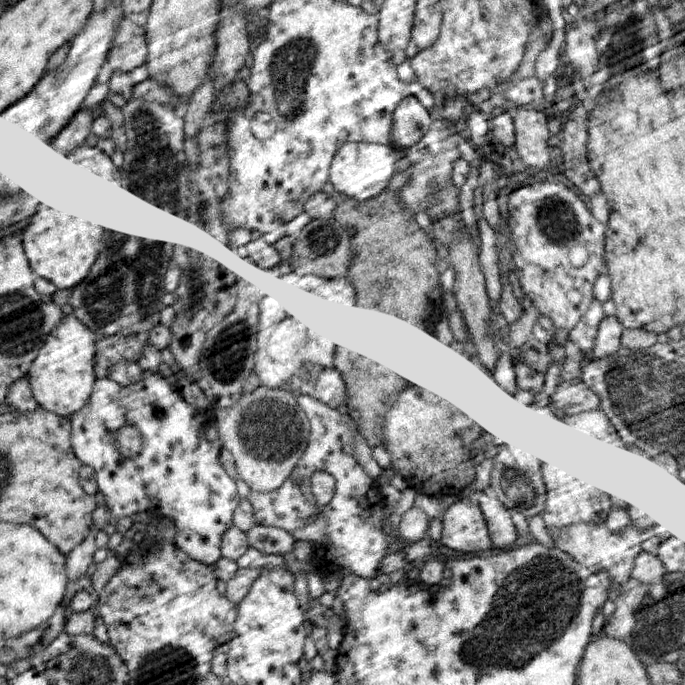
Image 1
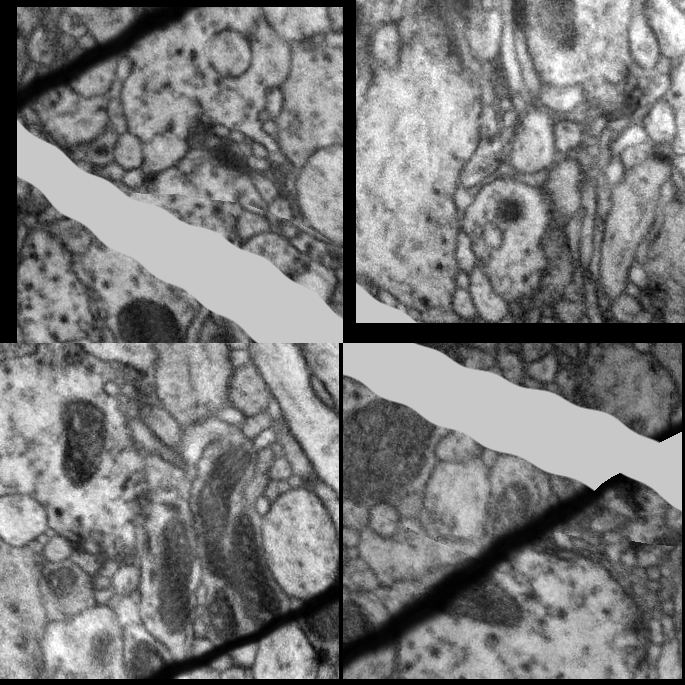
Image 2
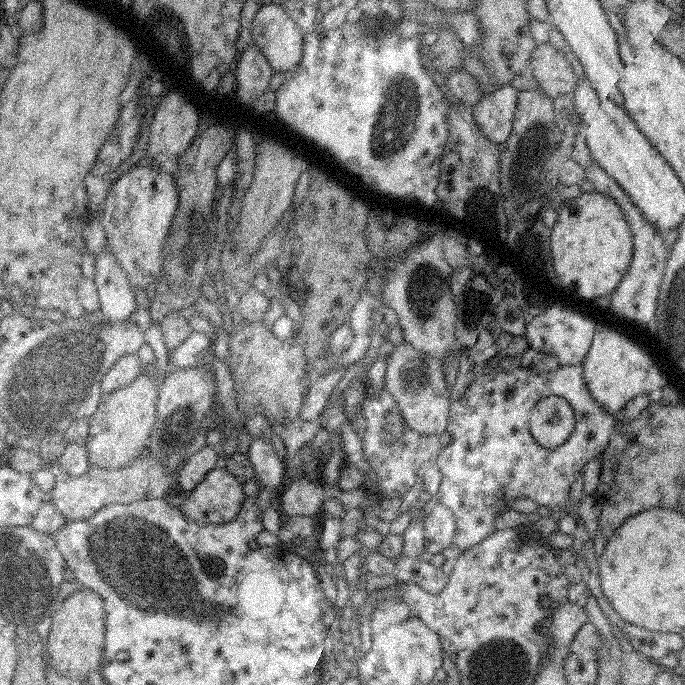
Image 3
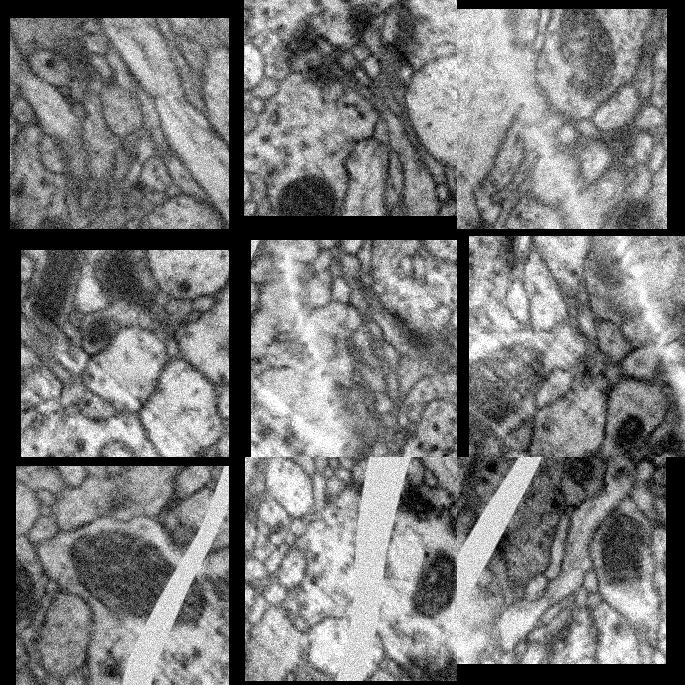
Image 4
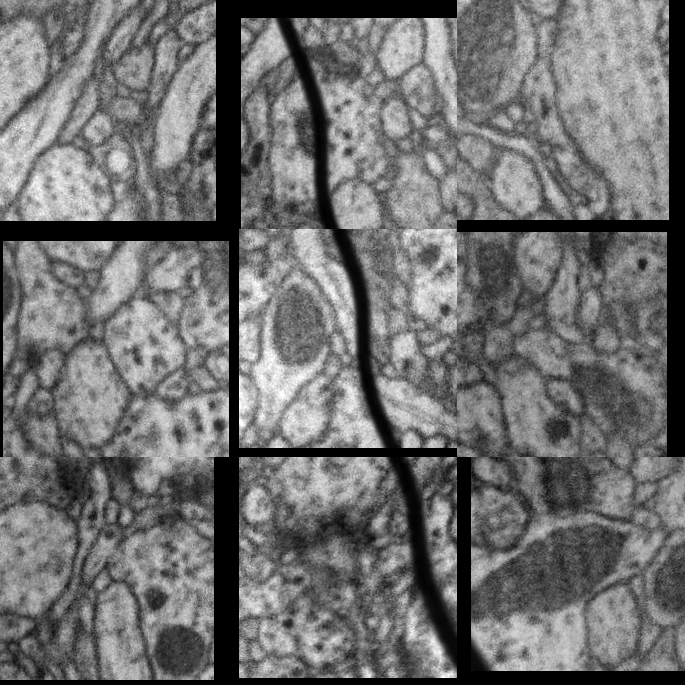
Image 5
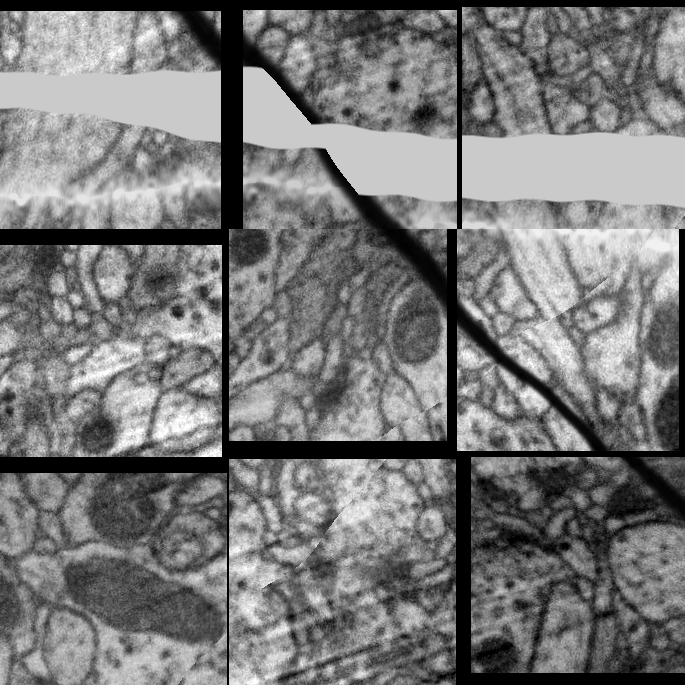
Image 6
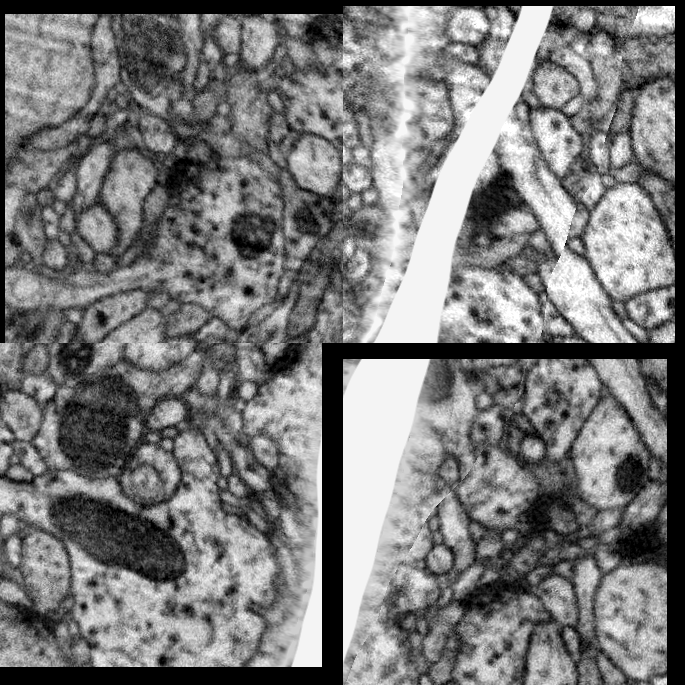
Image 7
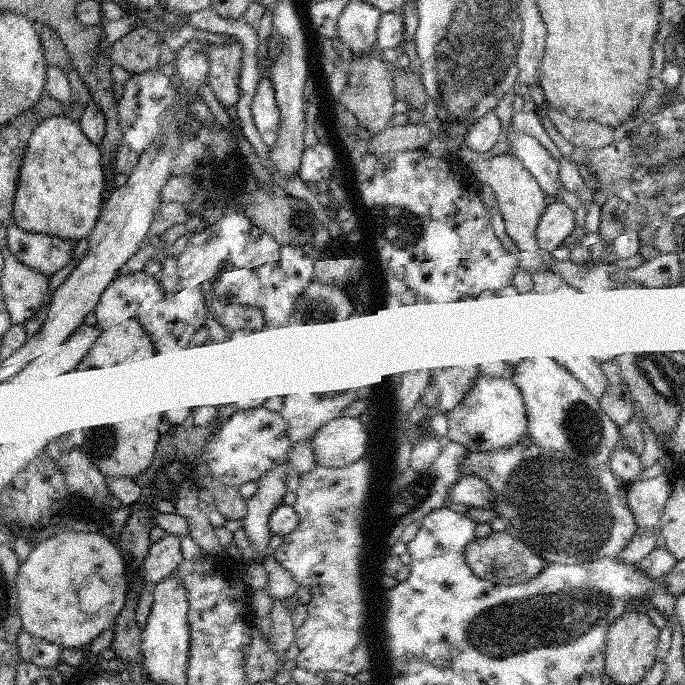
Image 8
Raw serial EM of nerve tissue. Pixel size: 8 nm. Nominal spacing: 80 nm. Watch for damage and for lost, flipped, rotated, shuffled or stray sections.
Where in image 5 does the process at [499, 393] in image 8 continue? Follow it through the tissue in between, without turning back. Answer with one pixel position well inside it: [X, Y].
[473, 416]

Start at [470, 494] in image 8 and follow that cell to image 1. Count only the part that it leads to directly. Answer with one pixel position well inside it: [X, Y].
[500, 525]

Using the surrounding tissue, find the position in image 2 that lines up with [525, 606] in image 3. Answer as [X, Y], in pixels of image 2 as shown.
[195, 214]

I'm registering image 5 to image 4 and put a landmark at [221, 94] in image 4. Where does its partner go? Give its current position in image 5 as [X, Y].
[32, 49]

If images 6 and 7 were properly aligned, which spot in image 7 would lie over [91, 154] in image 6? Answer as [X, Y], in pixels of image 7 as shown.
[63, 117]

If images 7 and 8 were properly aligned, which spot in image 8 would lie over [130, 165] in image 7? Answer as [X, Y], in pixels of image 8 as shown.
[510, 166]

